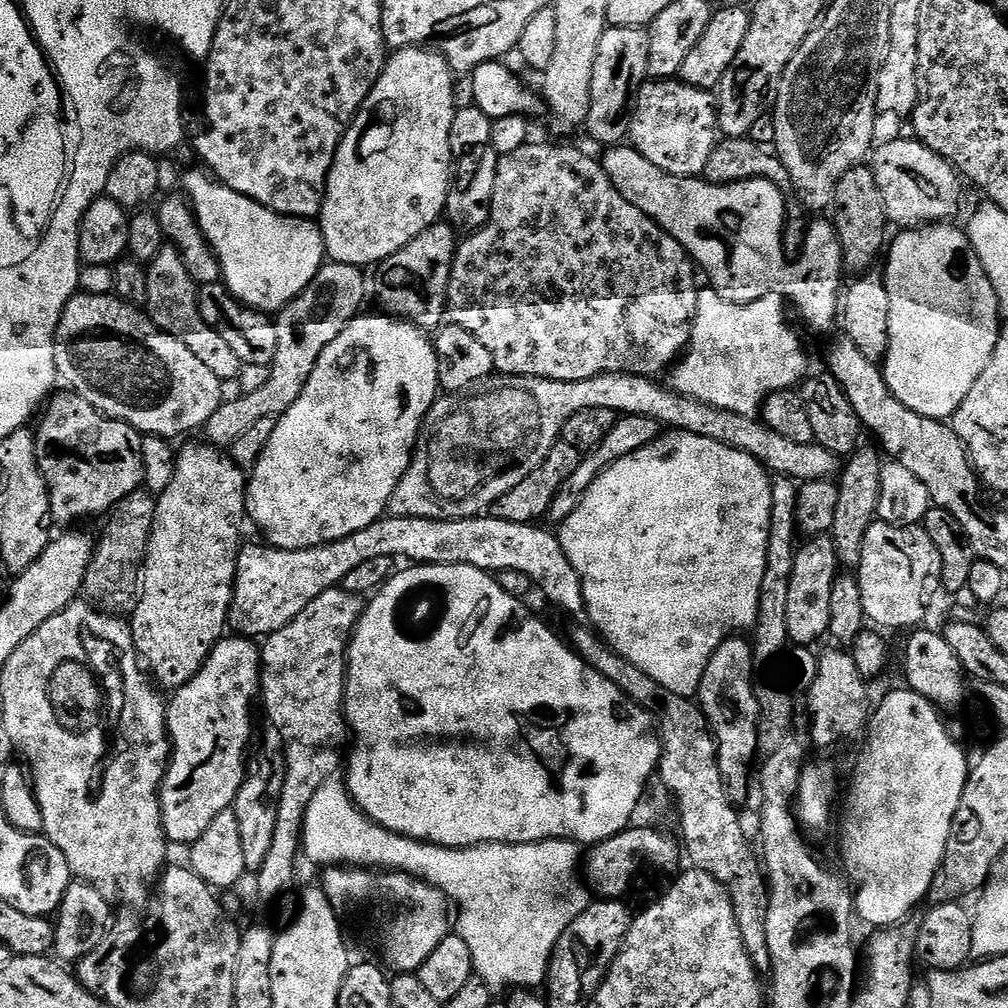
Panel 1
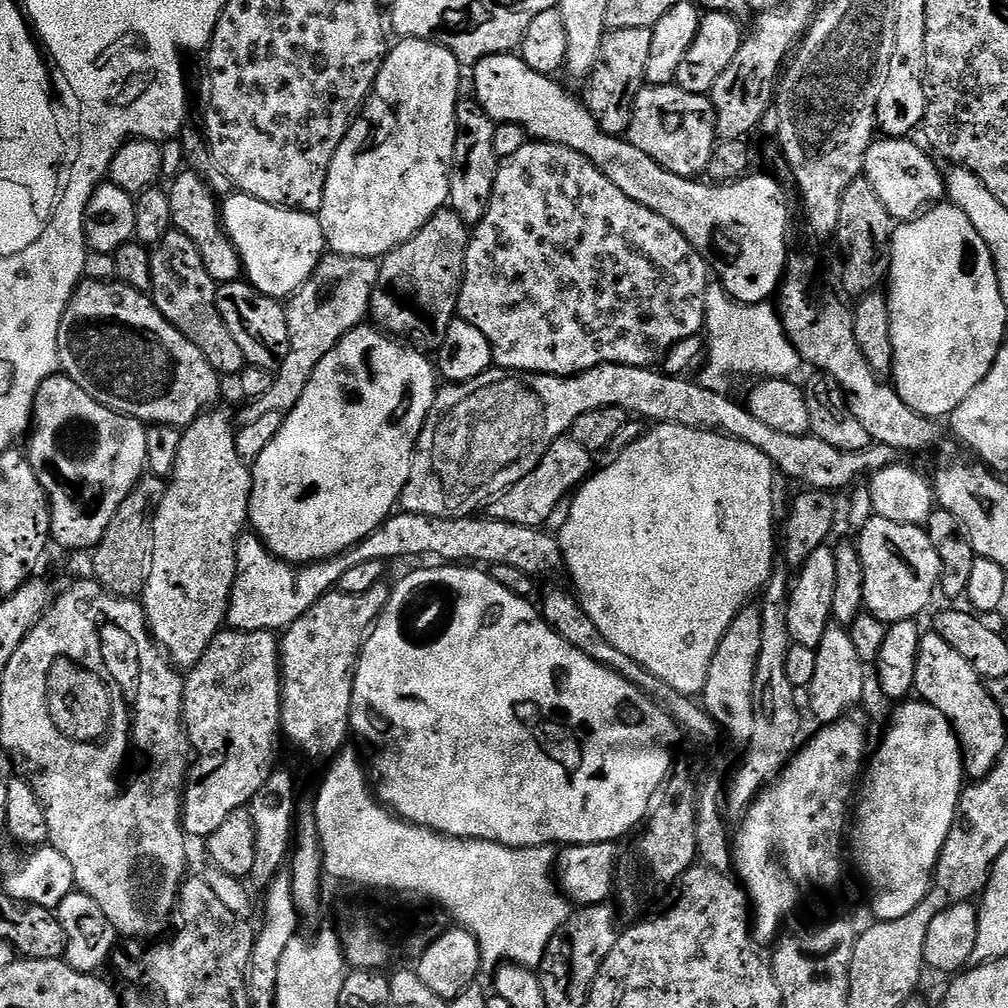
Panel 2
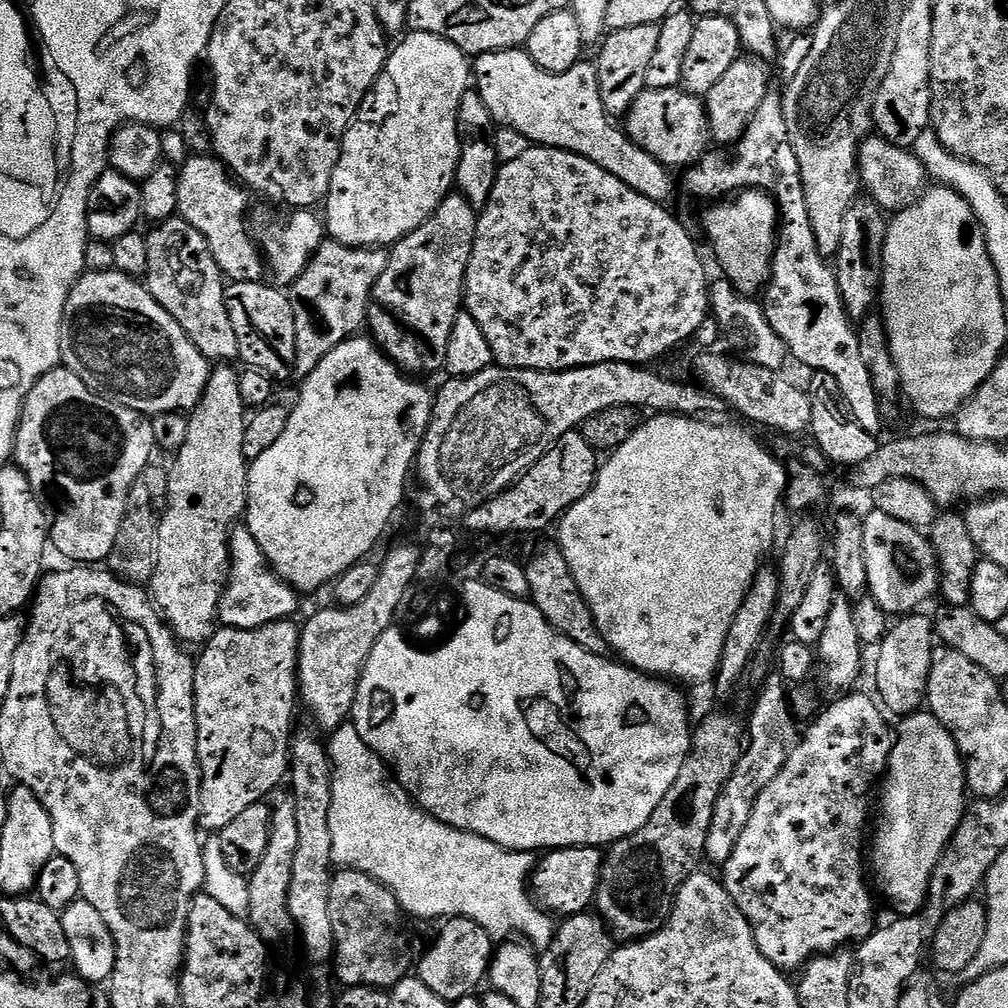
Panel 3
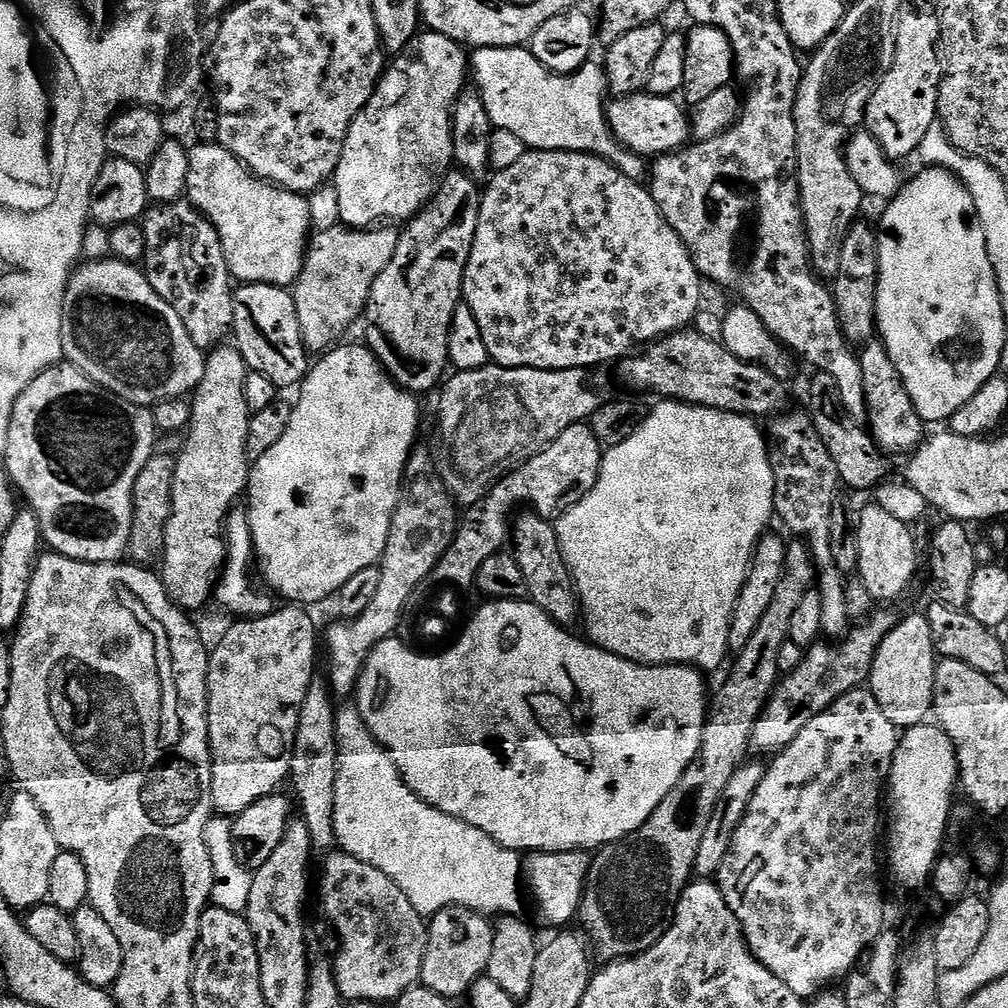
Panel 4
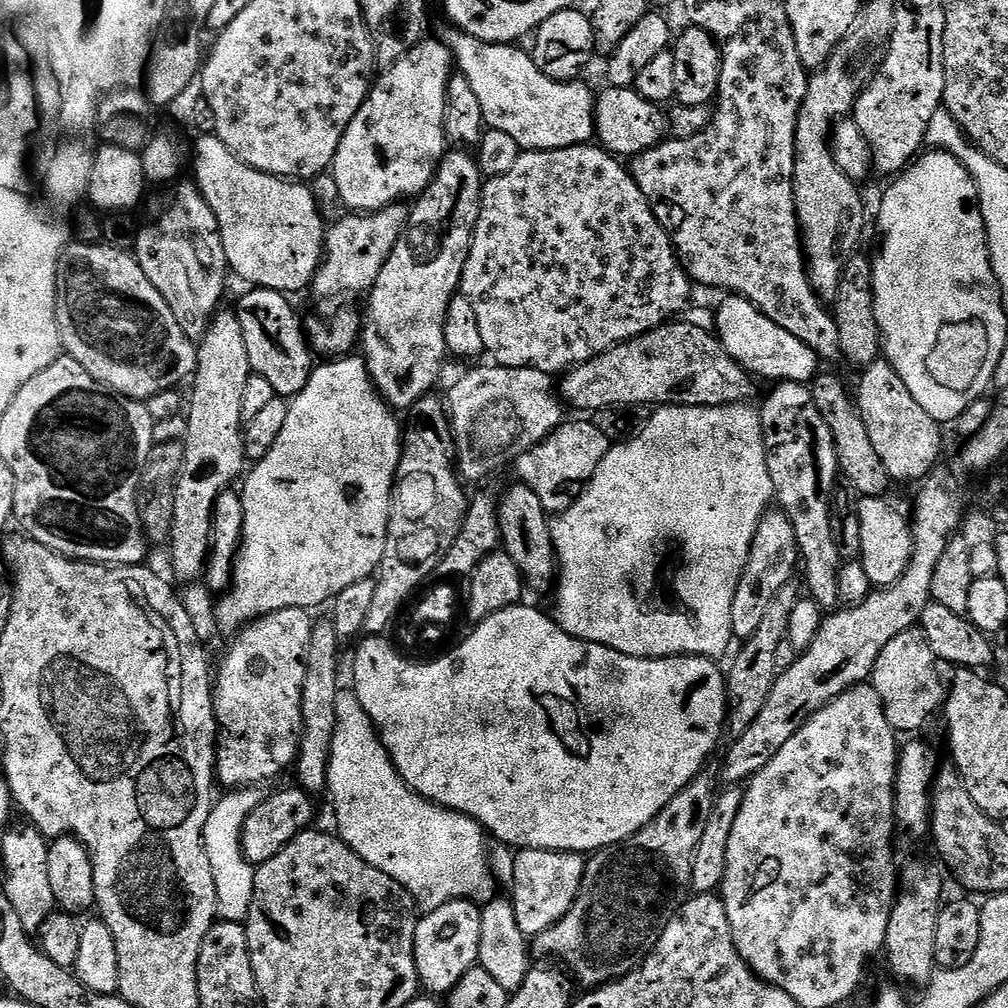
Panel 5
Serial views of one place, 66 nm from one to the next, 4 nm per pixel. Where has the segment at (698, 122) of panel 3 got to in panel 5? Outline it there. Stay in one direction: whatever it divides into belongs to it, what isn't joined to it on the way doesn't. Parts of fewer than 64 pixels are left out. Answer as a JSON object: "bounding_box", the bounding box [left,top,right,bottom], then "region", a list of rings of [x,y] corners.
{"bounding_box":[595,87,670,158],"region":[[[605,87],[604,93],[596,96],[595,139],[605,152],[611,152],[617,158],[631,158],[639,152],[656,147],[669,135],[670,120],[661,105],[642,98],[635,87]]]}

